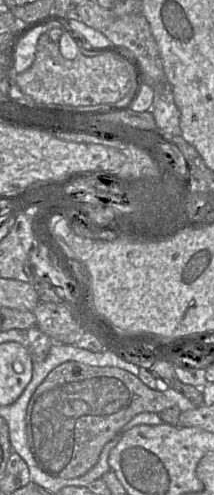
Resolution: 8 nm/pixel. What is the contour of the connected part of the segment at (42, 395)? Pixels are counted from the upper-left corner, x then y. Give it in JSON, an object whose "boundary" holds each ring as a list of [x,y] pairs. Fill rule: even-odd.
{"boundary":[[[67,361],[47,375],[30,399],[27,408],[30,452],[46,474],[62,479],[78,478],[97,464],[103,447],[138,414],[158,414],[169,408],[184,412],[196,407],[177,390],[151,389],[127,370]]]}

